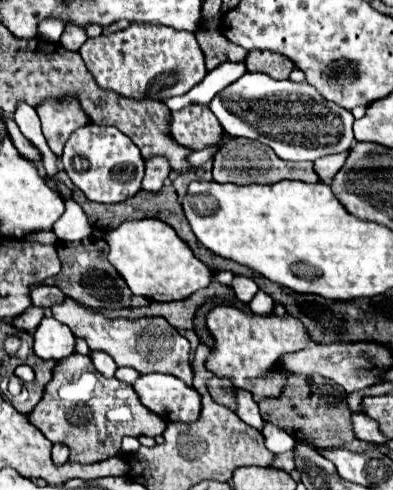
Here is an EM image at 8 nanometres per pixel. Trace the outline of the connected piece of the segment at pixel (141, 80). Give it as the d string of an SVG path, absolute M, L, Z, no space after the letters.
M130 24L126 30L86 40L78 52L100 88L134 100L182 96L206 76L194 32L178 32L160 24Z

